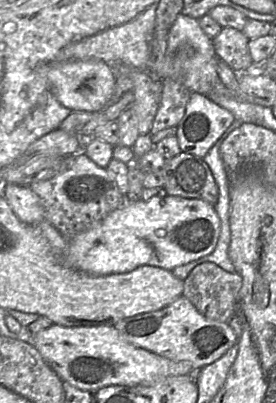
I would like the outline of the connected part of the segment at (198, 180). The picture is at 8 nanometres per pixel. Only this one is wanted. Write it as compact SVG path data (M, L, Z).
M180 152L165 159L161 171L166 195L201 199L213 206L217 203L218 186L202 158Z

